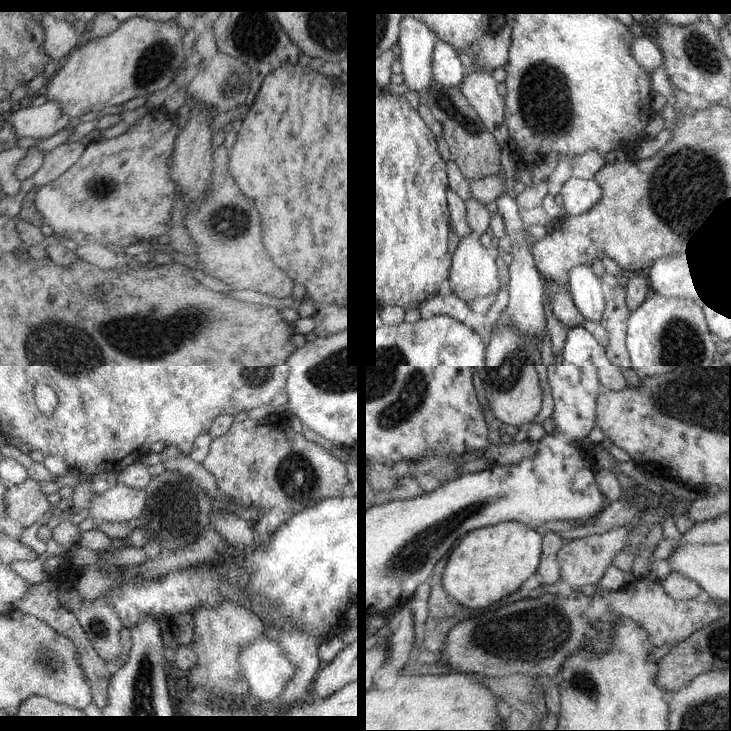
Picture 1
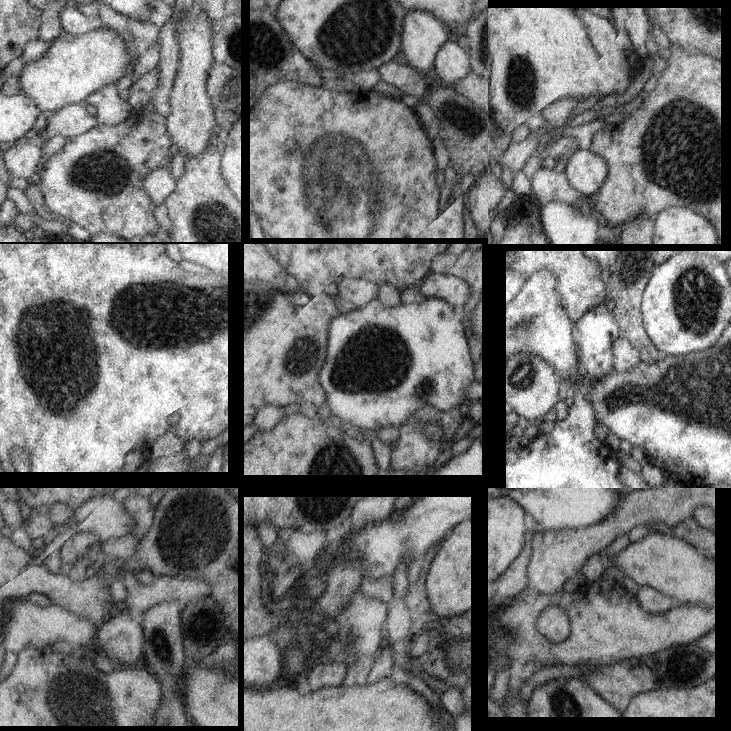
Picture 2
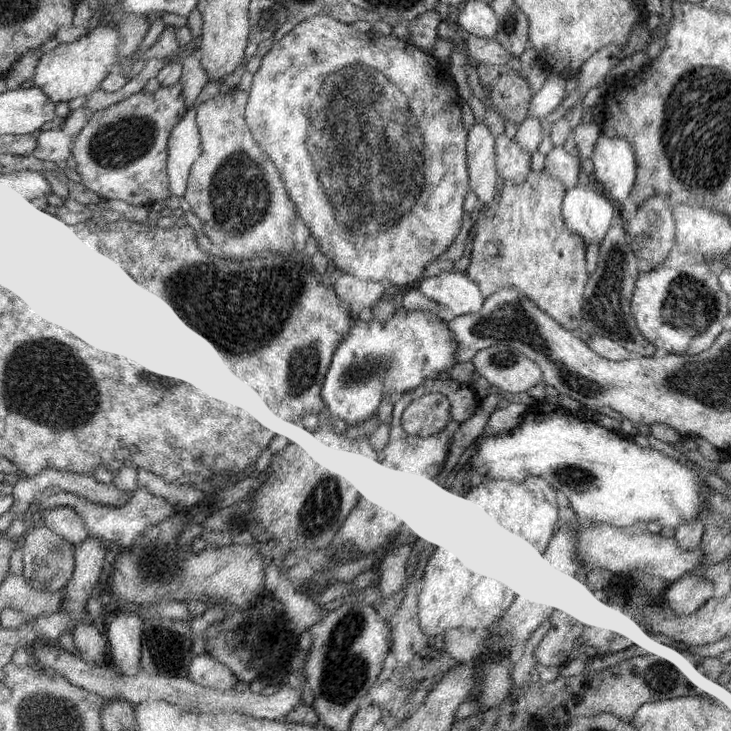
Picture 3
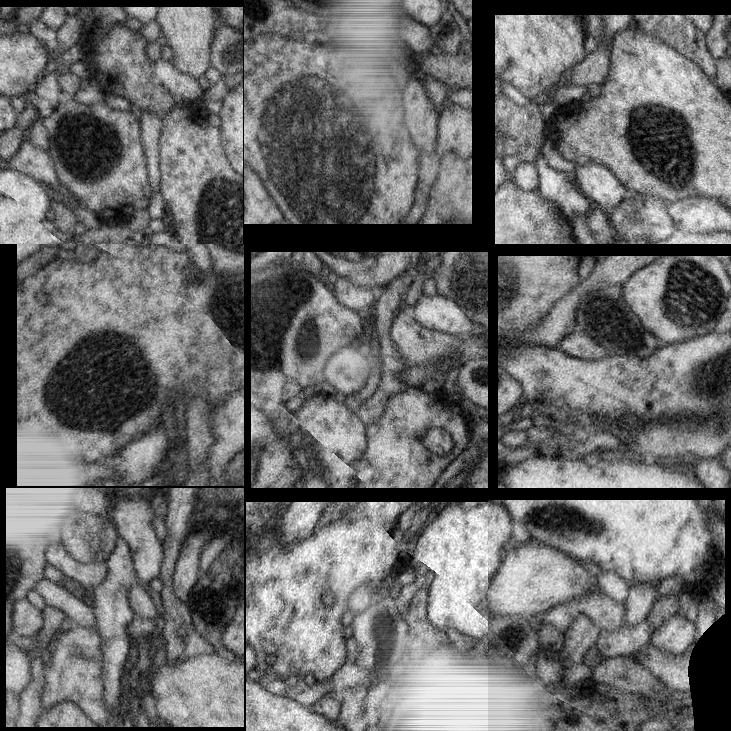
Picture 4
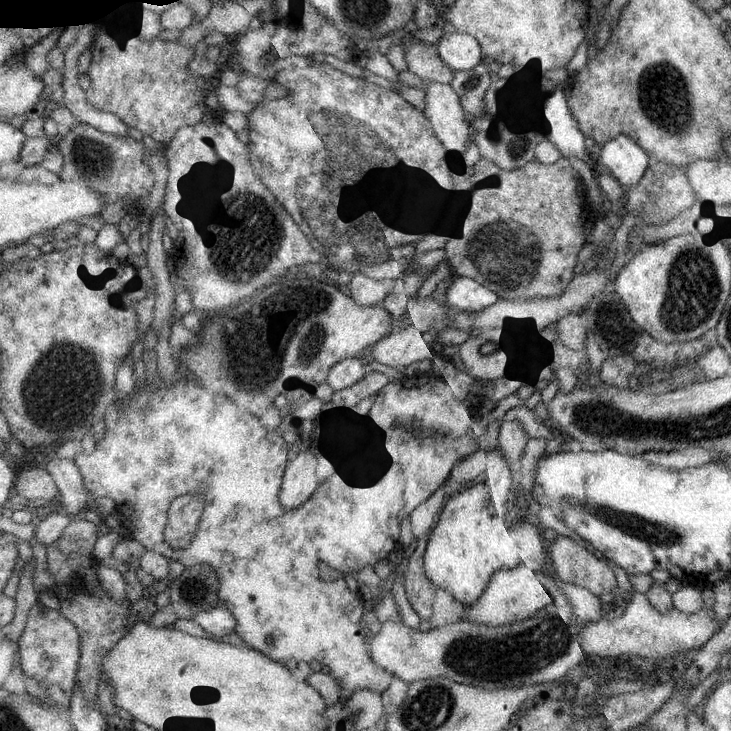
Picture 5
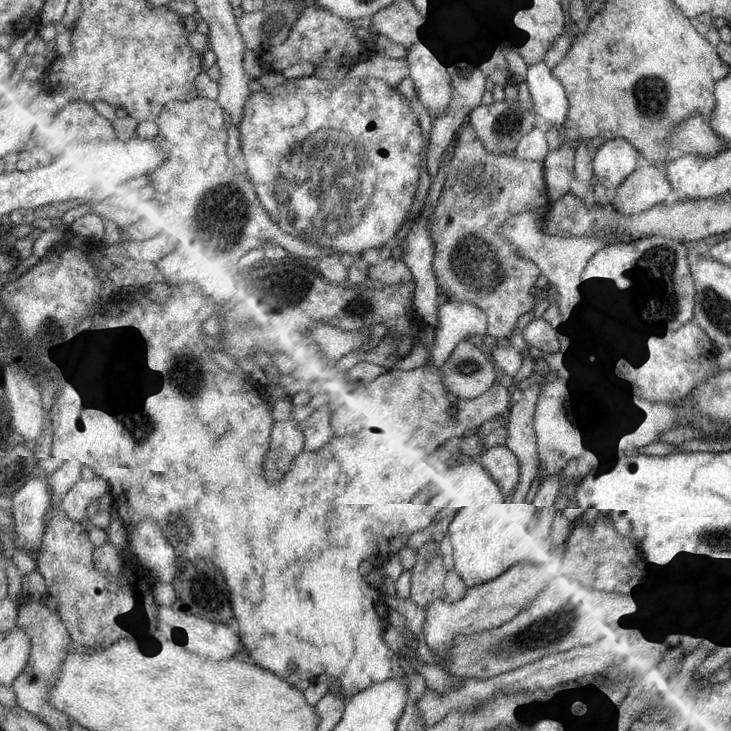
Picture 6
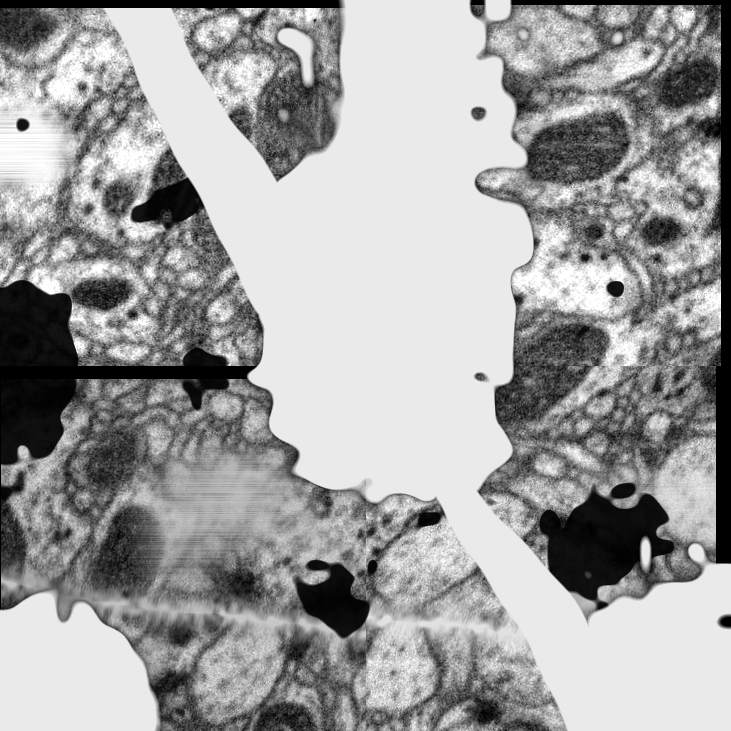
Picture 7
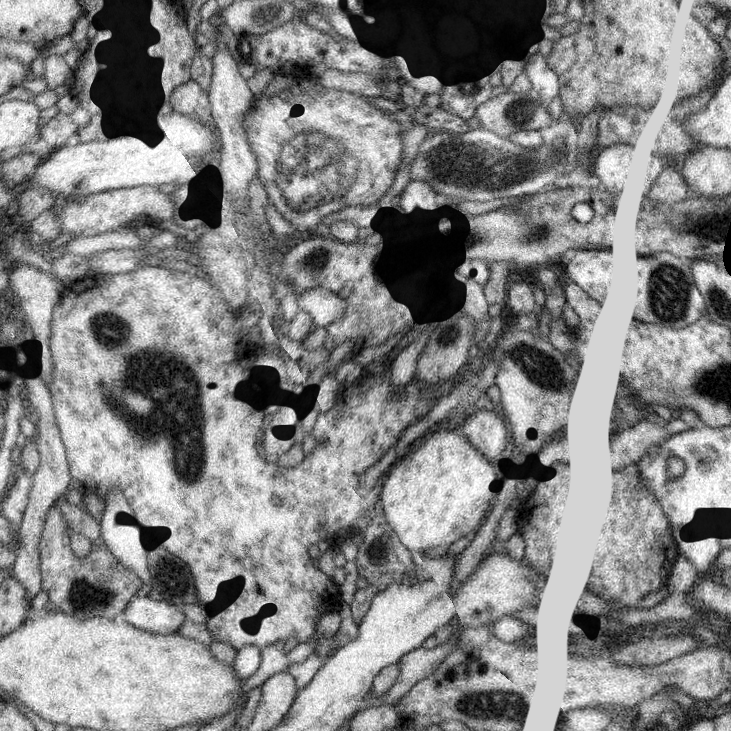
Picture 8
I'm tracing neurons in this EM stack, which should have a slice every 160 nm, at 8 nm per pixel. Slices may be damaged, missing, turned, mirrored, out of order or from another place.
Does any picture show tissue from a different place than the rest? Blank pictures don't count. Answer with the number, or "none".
7

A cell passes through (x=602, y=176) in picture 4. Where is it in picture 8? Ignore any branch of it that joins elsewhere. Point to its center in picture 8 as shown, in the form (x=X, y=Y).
(x=618, y=168)

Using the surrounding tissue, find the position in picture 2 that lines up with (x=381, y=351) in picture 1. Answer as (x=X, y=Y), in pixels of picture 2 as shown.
(x=375, y=325)

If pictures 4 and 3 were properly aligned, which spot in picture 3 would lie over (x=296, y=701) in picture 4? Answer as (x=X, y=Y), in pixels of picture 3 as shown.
(x=257, y=713)

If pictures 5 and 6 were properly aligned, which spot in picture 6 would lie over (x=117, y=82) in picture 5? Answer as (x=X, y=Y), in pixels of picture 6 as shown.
(x=103, y=56)

